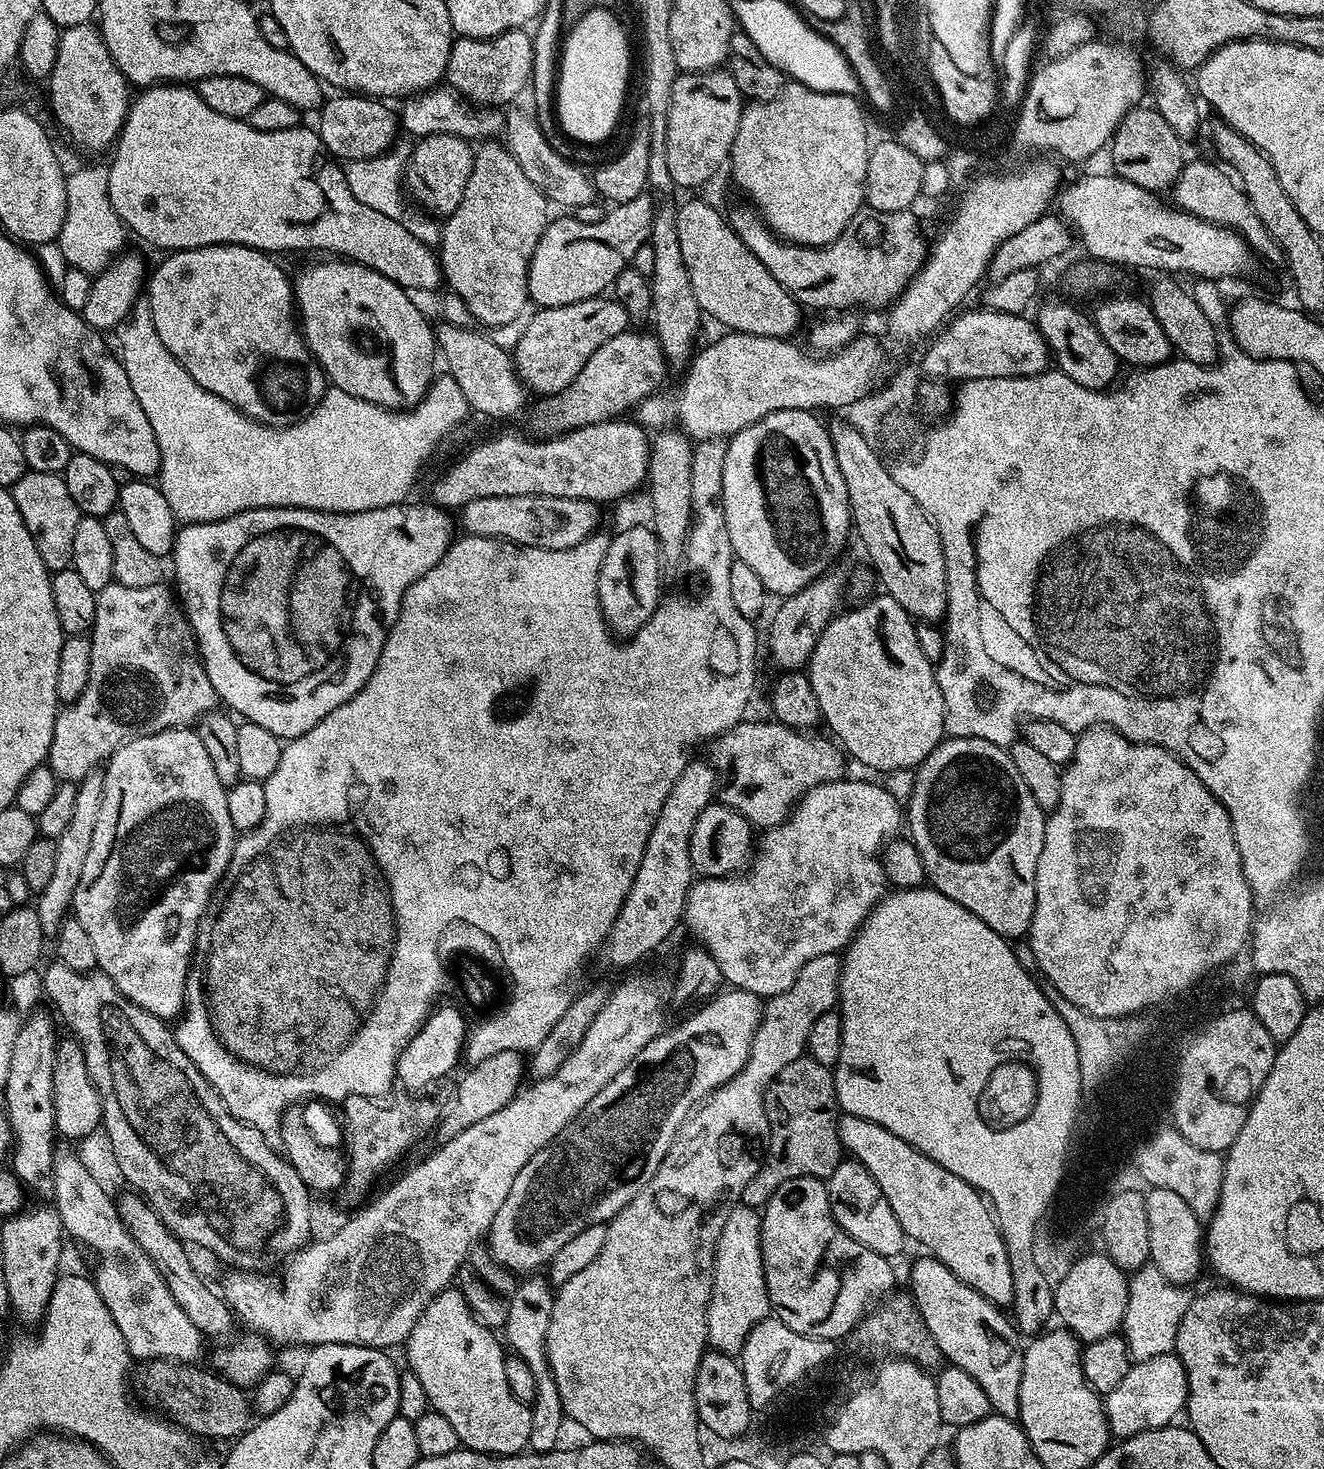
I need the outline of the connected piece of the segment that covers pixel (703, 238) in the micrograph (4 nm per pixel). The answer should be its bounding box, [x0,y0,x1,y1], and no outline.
[677,200,801,338]

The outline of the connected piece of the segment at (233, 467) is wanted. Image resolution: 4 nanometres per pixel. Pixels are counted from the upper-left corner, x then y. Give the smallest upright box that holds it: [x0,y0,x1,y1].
[114,298,470,525]

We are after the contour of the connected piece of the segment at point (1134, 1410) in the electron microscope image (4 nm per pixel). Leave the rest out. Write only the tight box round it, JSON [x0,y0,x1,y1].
[1103,1352,1188,1438]

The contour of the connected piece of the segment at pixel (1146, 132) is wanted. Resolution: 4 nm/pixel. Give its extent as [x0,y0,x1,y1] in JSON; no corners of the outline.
[1111,106,1185,193]

